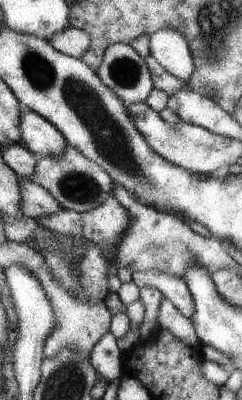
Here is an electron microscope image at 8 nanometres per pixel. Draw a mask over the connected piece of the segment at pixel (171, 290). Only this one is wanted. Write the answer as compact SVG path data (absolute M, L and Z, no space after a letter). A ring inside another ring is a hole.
M156 269L144 273L131 273L132 283L140 287L152 287L160 291L162 297L169 300L176 309L189 320L194 313L194 302L185 281L180 277L172 277L168 273L160 273Z

